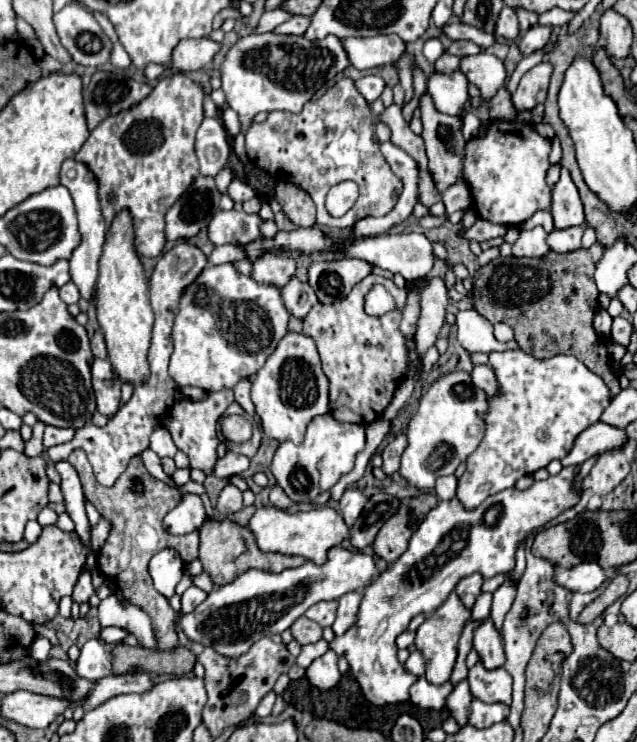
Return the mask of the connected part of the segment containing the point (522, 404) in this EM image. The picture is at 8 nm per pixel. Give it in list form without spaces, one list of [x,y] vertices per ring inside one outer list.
[[[512,349],[502,353],[490,353],[488,365],[496,373],[500,395],[488,401],[488,411],[482,415],[486,423],[484,439],[480,441],[476,451],[466,459],[466,471],[458,479],[456,499],[468,511],[476,509],[486,497],[514,487],[514,483],[520,477],[536,473],[538,469],[546,467],[554,459],[564,459],[564,455],[568,455],[580,431],[594,425],[600,419],[602,411],[612,401],[606,383],[574,355],[554,355],[550,359],[536,359],[520,349]]]

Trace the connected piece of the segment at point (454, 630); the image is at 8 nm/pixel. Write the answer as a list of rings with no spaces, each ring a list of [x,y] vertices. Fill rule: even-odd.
[[[450,593],[448,599],[416,629],[416,637],[414,637],[414,645],[416,649],[424,655],[426,659],[426,679],[430,683],[442,685],[448,681],[452,669],[454,669],[454,661],[456,661],[456,645],[458,645],[458,637],[468,621],[470,611],[460,603],[456,593]]]

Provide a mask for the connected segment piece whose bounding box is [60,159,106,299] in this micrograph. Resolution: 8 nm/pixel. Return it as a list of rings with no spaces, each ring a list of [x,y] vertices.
[[[66,159],[62,163],[60,183],[64,187],[68,187],[72,199],[74,199],[74,207],[76,207],[76,213],[78,213],[80,235],[82,235],[82,243],[72,253],[72,259],[70,259],[70,275],[72,275],[72,281],[78,285],[82,297],[84,299],[90,299],[92,297],[92,291],[96,287],[98,261],[100,261],[100,255],[102,255],[102,245],[106,241],[106,223],[104,223],[104,217],[102,217],[100,199],[98,199],[98,181],[96,181],[94,173],[84,163],[80,163],[76,159]]]

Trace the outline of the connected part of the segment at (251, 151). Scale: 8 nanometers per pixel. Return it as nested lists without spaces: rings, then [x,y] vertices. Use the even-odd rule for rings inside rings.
[[[348,77],[338,79],[320,99],[308,101],[300,113],[272,111],[266,121],[252,123],[246,131],[248,157],[272,177],[302,187],[318,207],[318,225],[342,229],[364,217],[390,213],[402,193],[400,177],[392,173],[386,159],[376,151],[376,143],[376,117]],[[346,179],[360,187],[360,197],[344,217],[334,219],[328,215],[324,199],[334,183]]]

